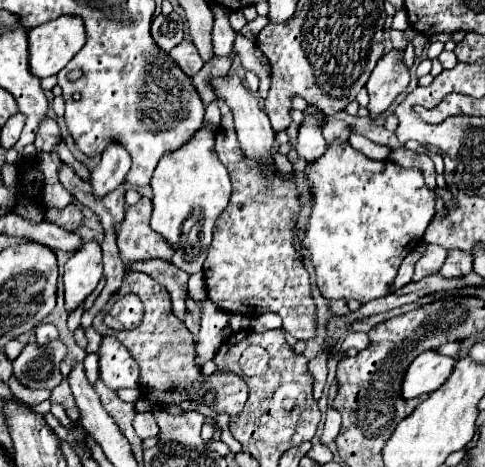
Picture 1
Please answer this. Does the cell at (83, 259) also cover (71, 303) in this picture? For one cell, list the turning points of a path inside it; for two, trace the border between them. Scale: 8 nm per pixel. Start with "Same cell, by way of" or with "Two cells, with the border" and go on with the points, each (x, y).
Same cell, by way of (74, 281)

